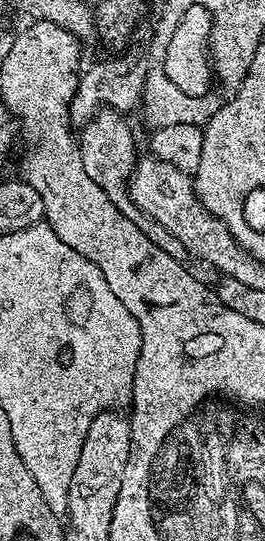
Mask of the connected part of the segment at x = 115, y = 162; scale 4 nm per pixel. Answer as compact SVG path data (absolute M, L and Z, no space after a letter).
M103 109L82 127L78 135L82 165L86 169L86 174L101 187L102 193L106 193L106 197L110 197L110 201L114 202L115 207L126 217L130 217L130 221L134 221L138 225L138 229L142 229L146 233L146 237L149 237L150 241L165 250L170 257L185 262L188 257L185 246L180 241L174 241L162 225L158 225L156 221L141 213L128 195L128 179L136 167L138 150L136 151L136 139L132 136L132 127L124 119L127 118L119 111Z

